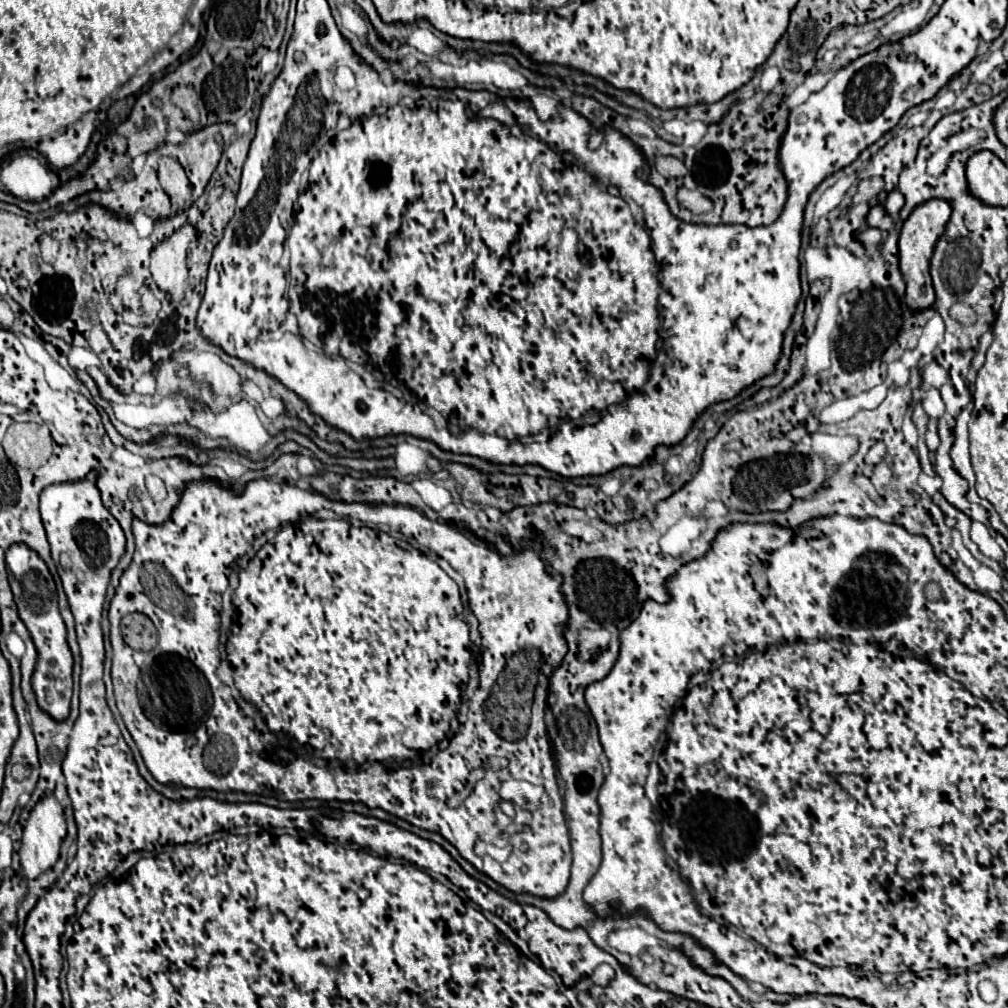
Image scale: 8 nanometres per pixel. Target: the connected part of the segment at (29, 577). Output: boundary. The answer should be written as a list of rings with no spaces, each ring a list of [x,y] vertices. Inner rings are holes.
[[[13,544],[9,546],[5,554],[9,584],[15,596],[15,604],[19,608],[19,616],[29,628],[33,642],[39,652],[37,670],[31,678],[33,690],[37,696],[37,702],[41,710],[45,710],[55,720],[65,720],[69,716],[69,702],[71,702],[71,672],[73,672],[73,656],[67,646],[67,632],[63,618],[57,608],[57,590],[55,580],[47,568],[47,564],[39,558],[35,550],[31,550],[27,544]]]

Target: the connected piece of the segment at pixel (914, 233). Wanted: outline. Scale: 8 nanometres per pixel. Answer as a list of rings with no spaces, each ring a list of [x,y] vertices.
[[[933,198],[917,206],[917,210],[913,210],[909,218],[903,222],[903,228],[899,234],[899,268],[907,282],[907,302],[911,308],[929,308],[935,302],[935,292],[933,292],[933,284],[929,276],[929,264],[931,264],[933,248],[937,240],[941,238],[941,234],[945,232],[951,212],[953,208],[947,200]]]

